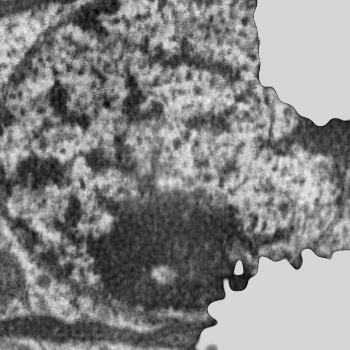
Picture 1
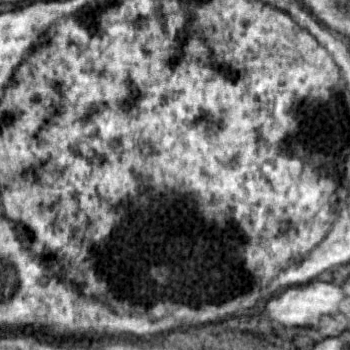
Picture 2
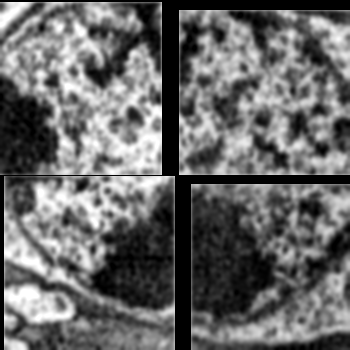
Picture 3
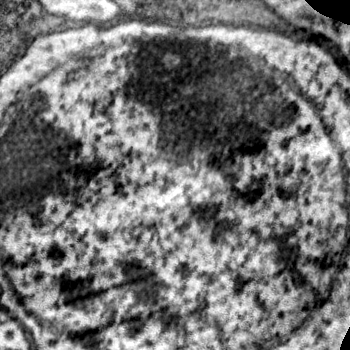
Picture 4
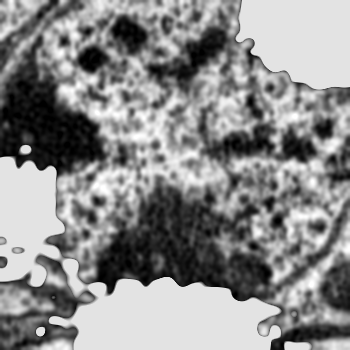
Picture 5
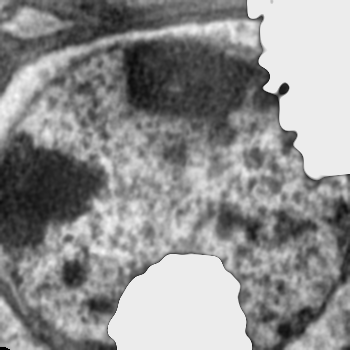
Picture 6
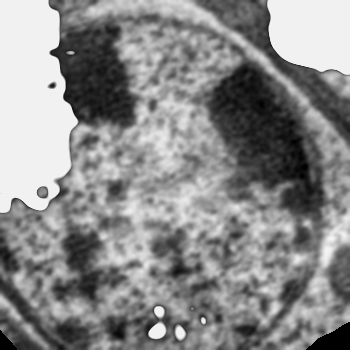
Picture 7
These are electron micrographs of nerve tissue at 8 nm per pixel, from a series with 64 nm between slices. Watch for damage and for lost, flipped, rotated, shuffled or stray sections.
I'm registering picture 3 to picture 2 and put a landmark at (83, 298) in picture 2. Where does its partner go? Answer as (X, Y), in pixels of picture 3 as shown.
(282, 306)

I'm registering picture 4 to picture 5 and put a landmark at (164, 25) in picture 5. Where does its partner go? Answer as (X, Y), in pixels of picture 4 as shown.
(112, 311)

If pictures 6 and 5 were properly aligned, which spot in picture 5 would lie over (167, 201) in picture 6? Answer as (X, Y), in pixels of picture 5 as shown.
(171, 148)

